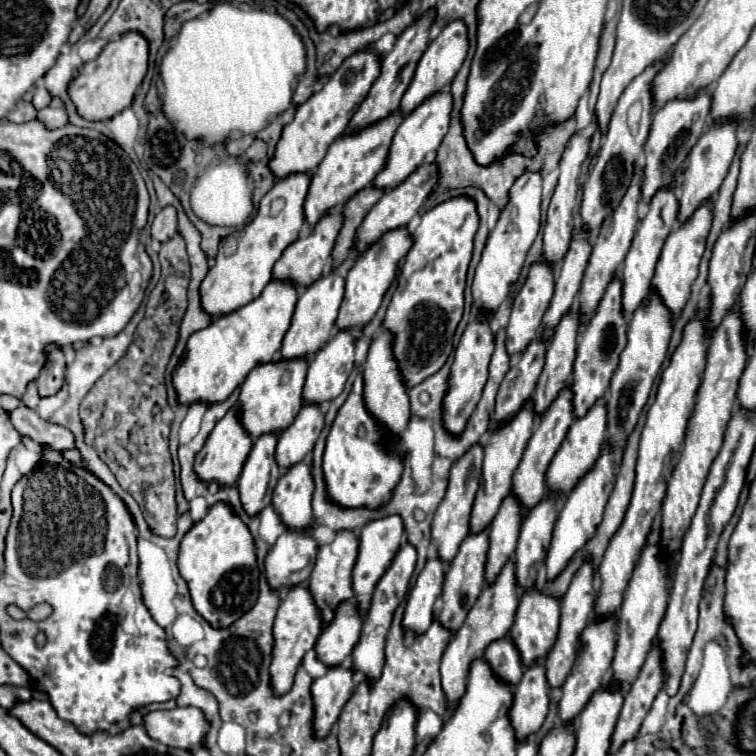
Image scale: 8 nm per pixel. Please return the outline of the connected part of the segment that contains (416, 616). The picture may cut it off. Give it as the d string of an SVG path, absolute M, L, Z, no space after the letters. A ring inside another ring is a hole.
M438 558L428 560L416 580L416 586L408 594L408 604L402 620L406 632L420 636L430 628L432 608L436 598L440 596L442 582L444 582L444 564Z

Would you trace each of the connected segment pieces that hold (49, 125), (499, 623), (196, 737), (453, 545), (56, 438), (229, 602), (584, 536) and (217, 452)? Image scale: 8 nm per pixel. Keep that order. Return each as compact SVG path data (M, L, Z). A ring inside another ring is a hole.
M53 99L47 107L37 112L36 119L43 123L47 129L56 129L68 123L66 111L59 108L57 101L59 99Z
M508 562L504 566L504 570L500 572L500 576L496 578L496 582L492 586L484 588L484 594L480 594L480 598L468 612L468 618L464 620L462 628L452 636L452 640L448 642L448 646L444 650L440 674L442 674L442 690L446 696L446 706L450 710L454 710L458 706L460 698L464 696L466 678L468 678L472 662L484 656L484 650L488 644L492 644L500 638L506 638L506 634L510 632L510 628L514 624L516 606L518 606L518 584L514 578L514 566L512 566L512 562Z
M186 706L174 710L148 712L144 716L144 728L150 738L156 738L166 746L188 750L188 746L204 746L208 722L202 710Z
M480 444L472 446L450 470L450 484L444 500L440 502L434 520L432 520L432 540L436 542L436 554L444 564L450 564L452 558L456 556L456 550L460 542L468 536L468 522L470 522L470 510L474 504L476 490L480 486L480 474L482 474L482 458L484 450Z
M20 404L16 410L10 412L10 420L12 420L12 426L22 436L28 436L38 444L46 444L54 450L74 448L74 436L68 430L42 420L36 410L30 410L24 404Z
M224 502L214 504L182 538L178 570L190 588L192 606L212 628L228 628L246 614L258 598L258 564L254 540L246 524Z
M608 450L602 452L594 468L576 484L576 488L568 494L568 500L562 504L556 526L554 526L554 536L552 536L552 546L546 556L546 572L548 580L554 580L572 560L572 556L596 534L598 524L602 522L604 506L612 494L612 482L614 482L614 458L608 454Z
M232 408L212 430L212 434L208 436L204 448L196 454L196 462L194 462L194 472L198 476L198 480L210 484L216 482L218 486L232 486L236 482L236 478L240 476L240 470L248 458L248 450L252 448L252 438L246 434L246 430L240 426L238 422L238 414L236 408Z

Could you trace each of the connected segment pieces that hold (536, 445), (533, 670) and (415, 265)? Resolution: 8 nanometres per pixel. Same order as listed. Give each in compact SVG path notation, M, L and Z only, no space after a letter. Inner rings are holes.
M568 386L558 394L558 398L550 404L550 408L540 416L540 424L534 430L532 438L528 440L524 458L522 458L522 462L516 468L516 474L512 478L512 496L520 502L520 506L524 506L526 512L532 510L532 506L540 504L540 498L544 498L544 494L546 494L546 486L544 486L546 468L548 468L550 460L554 458L556 450L560 448L562 440L566 438L566 432L568 432L572 422L574 422L574 418L572 418L572 392Z
M534 664L530 666L522 680L512 690L512 706L508 718L516 732L516 740L522 742L530 734L536 734L548 714L550 704L550 686L546 682L544 666Z
M460 196L426 212L412 234L412 248L400 268L398 286L384 316L384 328L394 336L392 352L408 390L436 374L452 352L452 336L464 312L466 270L476 230L476 204Z

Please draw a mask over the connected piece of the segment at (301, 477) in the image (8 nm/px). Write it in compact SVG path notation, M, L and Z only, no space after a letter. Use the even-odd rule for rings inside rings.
M300 462L280 476L272 494L272 508L290 530L308 530L312 526L312 474L310 466Z

